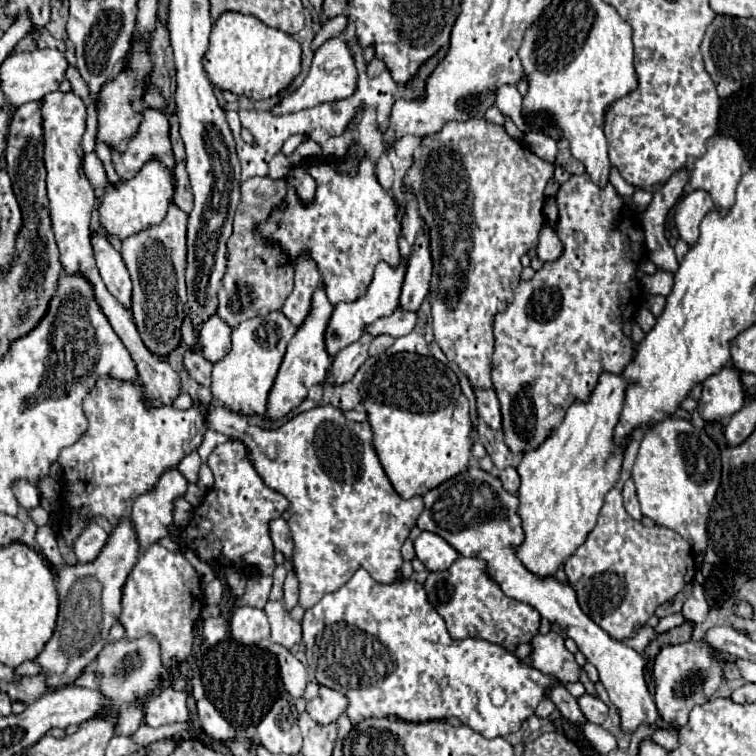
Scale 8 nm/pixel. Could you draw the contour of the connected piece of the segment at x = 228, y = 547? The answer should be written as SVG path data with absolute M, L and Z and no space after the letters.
M231 440L231 446L217 446L209 454L207 466L215 476L215 484L203 498L201 506L193 510L189 524L181 530L183 544L197 552L203 562L217 560L223 566L271 576L275 570L275 548L269 536L269 522L289 508L289 500L277 490L265 486L253 468L243 442Z

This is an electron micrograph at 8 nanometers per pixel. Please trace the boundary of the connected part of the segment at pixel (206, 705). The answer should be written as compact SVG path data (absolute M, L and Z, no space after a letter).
M203 698L197 702L197 714L199 714L199 720L203 724L203 730L205 734L211 738L211 740L219 740L219 742L229 742L235 738L237 730L215 710L215 706Z

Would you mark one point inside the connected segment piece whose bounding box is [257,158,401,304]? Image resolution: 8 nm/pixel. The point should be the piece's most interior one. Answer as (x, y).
(354, 222)

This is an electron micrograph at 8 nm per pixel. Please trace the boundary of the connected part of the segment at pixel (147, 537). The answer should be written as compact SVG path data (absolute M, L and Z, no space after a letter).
M169 468L157 480L155 488L136 498L130 519L137 533L137 542L145 550L157 540L169 536L173 522L173 502L187 492L187 480L179 468Z

